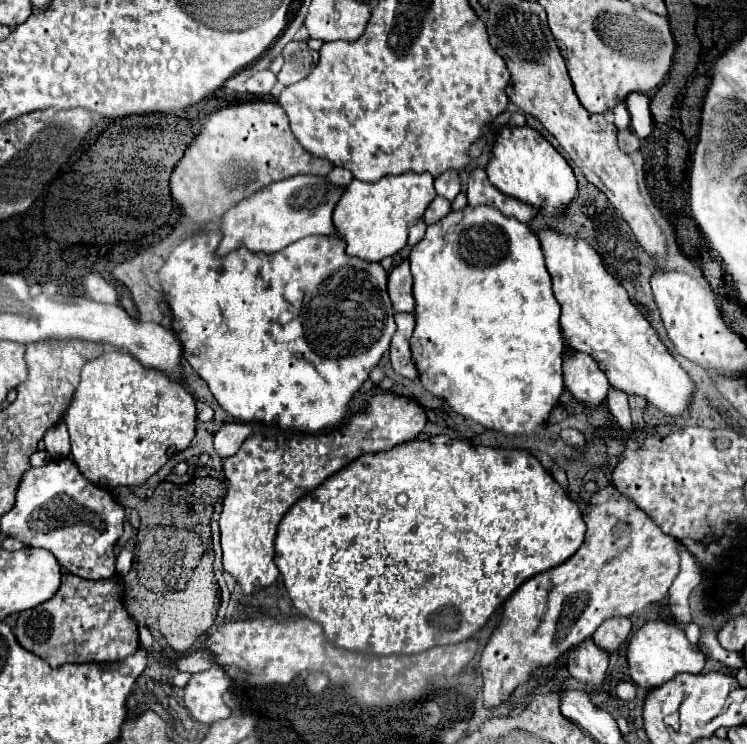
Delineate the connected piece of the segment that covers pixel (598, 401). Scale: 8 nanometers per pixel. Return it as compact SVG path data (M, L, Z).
M572 351L572 355L564 357L564 377L566 389L592 411L590 421L594 425L606 425L612 421L612 415L604 413L602 409L602 401L606 399L610 383L590 355Z

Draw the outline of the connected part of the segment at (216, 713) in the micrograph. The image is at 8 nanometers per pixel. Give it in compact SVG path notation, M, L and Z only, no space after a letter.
M212 667L204 673L196 673L184 687L184 705L194 719L202 723L214 723L226 719L232 711L224 703L224 691L228 691L232 679L222 667Z

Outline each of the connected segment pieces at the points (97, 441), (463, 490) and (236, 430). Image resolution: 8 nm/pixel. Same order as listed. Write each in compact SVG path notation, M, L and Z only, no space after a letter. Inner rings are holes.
M112 351L84 365L80 385L64 419L72 441L72 461L76 463L80 473L88 481L98 483L104 489L112 489L122 485L142 485L174 453L184 451L194 439L196 407L192 393L184 385L168 379L160 371L142 367L142 363L128 353Z
M438 435L426 440L412 439L382 453L362 455L360 459L354 459L346 469L340 469L332 479L322 483L316 491L302 497L278 525L274 561L280 569L281 579L284 579L294 607L300 611L300 615L320 623L330 643L356 653L412 655L422 653L434 645L450 645L470 639L526 579L564 563L572 553L576 553L576 549L582 545L584 533L586 527L576 503L568 499L562 487L554 481L552 473L536 457L528 457L522 449L492 449L474 445L469 440ZM444 607L456 607L460 611L460 627L444 627L444 623L442 627L432 625L430 615L436 615L436 611L442 611Z
M236 423L236 425L224 425L216 435L214 435L214 449L216 453L226 459L232 457L240 445L244 443L244 439L252 433L252 427L248 427L246 423Z

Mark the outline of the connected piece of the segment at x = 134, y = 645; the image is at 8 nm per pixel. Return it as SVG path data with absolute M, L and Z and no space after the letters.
M62 575L58 593L46 603L22 611L16 619L14 635L30 653L46 659L52 667L64 663L114 663L138 651L138 625L124 605L124 581L110 577L100 581Z

